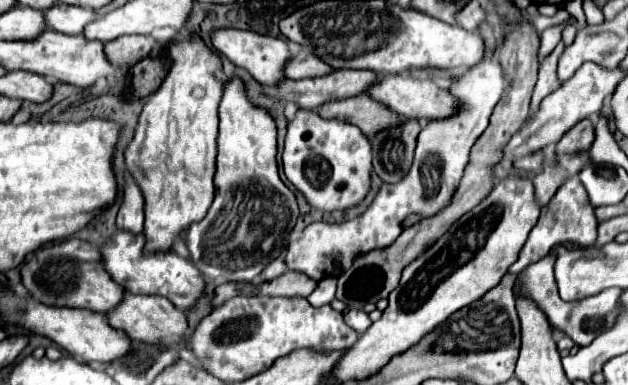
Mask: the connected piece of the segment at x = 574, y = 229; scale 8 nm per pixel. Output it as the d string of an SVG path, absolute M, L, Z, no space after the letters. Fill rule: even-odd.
M572 177L556 191L556 195L550 199L550 203L540 209L538 223L532 227L532 231L530 231L530 235L528 235L528 239L518 255L518 261L508 271L516 273L516 275L522 273L530 263L536 263L538 259L546 257L554 245L564 243L564 241L576 241L584 247L594 245L596 231L598 231L598 221L594 217L594 207L590 205L588 195L586 195L580 179Z

